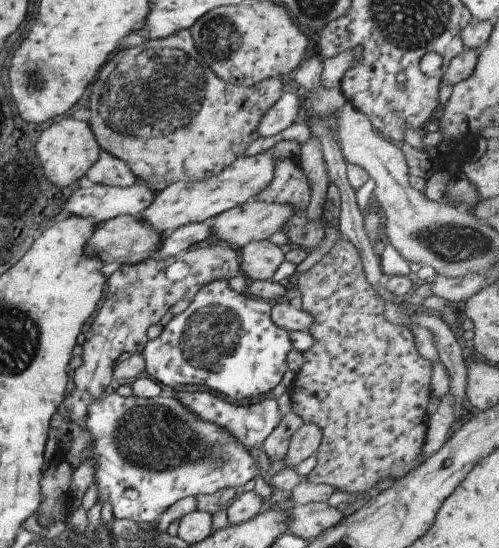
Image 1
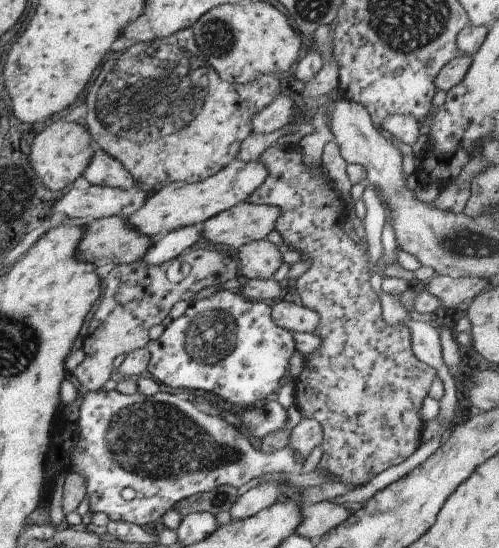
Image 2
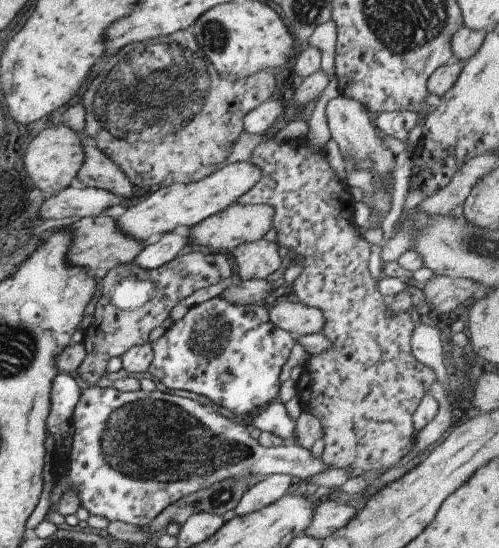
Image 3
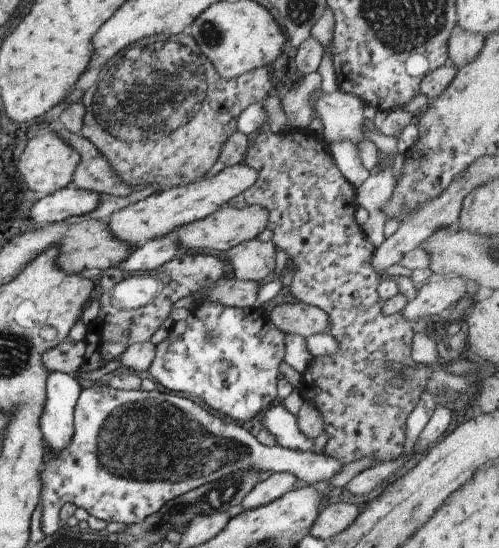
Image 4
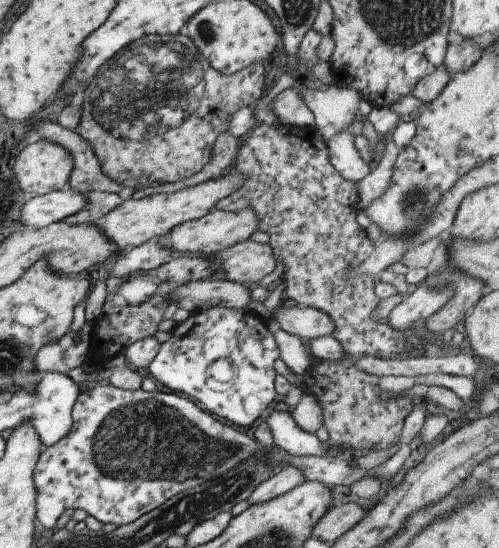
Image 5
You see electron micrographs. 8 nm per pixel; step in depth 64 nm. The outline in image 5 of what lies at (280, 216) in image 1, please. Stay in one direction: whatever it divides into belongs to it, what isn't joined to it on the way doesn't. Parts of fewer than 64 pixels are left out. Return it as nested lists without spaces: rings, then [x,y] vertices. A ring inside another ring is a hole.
[[[250,207],[232,212],[223,210],[212,210],[202,218],[186,221],[174,227],[168,236],[168,241],[174,252],[202,252],[202,254],[218,253],[232,245],[247,241],[250,236],[259,230],[261,220],[257,212]]]

